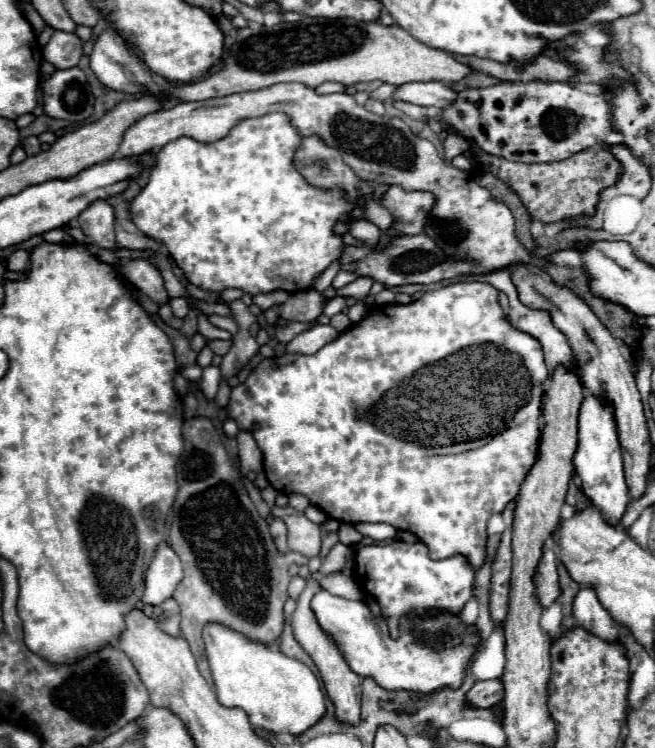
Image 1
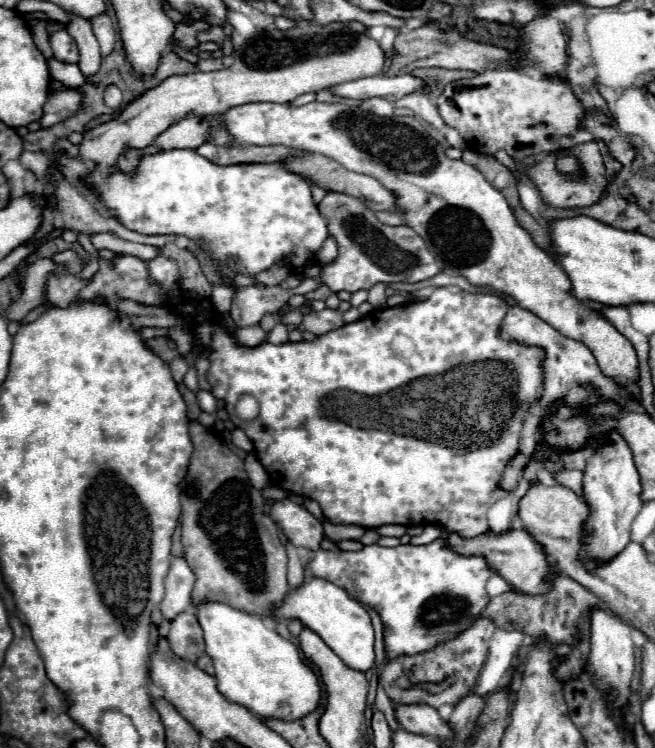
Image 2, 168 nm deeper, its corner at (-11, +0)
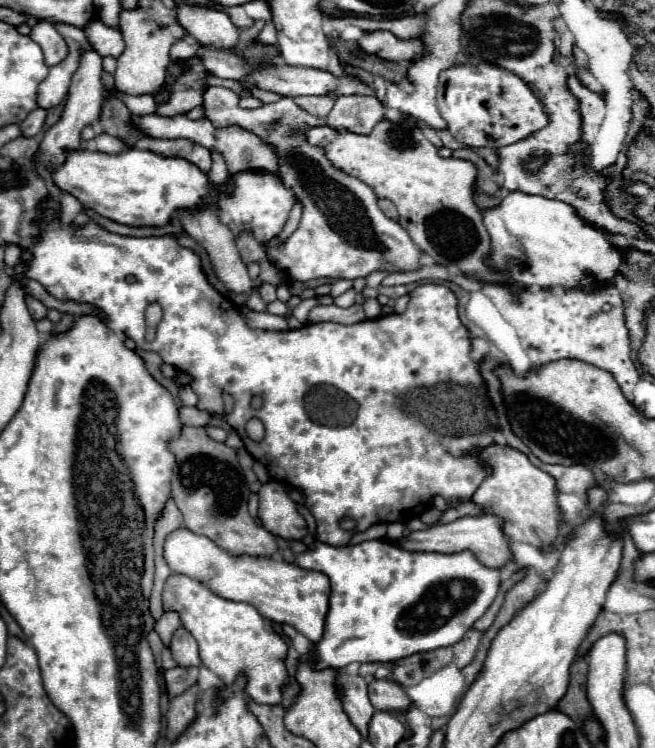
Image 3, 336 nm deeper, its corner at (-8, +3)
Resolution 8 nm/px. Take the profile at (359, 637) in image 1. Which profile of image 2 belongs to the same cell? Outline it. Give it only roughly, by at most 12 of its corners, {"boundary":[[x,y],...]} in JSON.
{"boundary":[[306,580],[270,616],[300,620],[354,670],[374,666],[374,630],[334,582]]}

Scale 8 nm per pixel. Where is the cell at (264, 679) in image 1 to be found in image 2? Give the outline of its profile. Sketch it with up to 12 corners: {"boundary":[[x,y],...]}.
{"boundary":[[202,602],[220,694],[298,720],[316,674],[270,617]]}

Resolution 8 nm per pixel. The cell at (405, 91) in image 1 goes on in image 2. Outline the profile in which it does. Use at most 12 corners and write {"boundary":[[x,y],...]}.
{"boundary":[[378,74],[330,86],[332,94],[396,102],[426,84],[410,74]]}

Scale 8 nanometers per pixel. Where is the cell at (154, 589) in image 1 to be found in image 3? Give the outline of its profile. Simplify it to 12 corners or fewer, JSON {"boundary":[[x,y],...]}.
{"boundary":[[165,611],[155,621],[155,631],[169,645],[181,625],[177,611]]}

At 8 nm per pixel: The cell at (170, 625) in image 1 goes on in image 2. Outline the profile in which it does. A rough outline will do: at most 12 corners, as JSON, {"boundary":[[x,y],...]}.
{"boundary":[[192,612],[170,622],[168,644],[178,658],[204,656],[204,638]]}

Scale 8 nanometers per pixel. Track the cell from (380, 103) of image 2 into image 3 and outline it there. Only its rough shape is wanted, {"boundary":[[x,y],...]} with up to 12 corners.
{"boundary":[[373,95],[337,97],[327,123],[369,133],[385,117]]}

